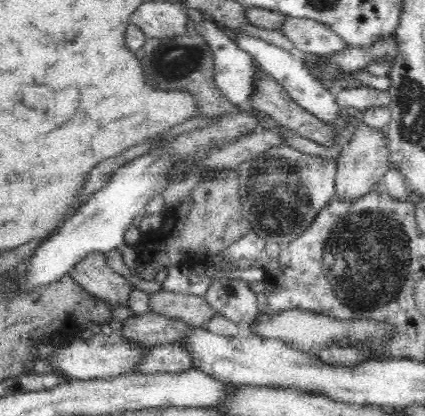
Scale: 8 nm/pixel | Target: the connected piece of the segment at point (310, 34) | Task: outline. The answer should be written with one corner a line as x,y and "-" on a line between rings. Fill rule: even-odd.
287,17
280,29
293,46
304,53
325,56
340,53
347,47
346,42
327,25
308,18

